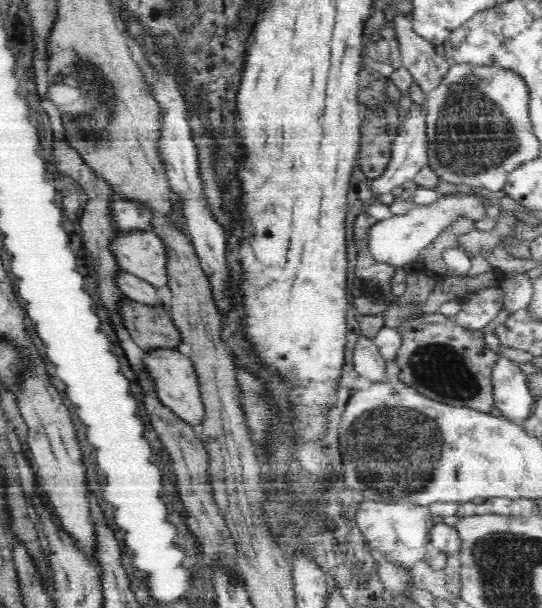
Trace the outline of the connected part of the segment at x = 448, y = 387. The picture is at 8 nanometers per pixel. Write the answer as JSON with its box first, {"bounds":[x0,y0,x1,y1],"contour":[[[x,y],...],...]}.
{"bounds":[396,312,496,414],"contour":[[[439,312],[407,320],[407,324],[401,324],[397,329],[403,335],[403,346],[396,355],[397,364],[401,369],[398,376],[401,382],[439,404],[470,408],[483,414],[489,414],[495,410],[492,366],[496,359],[496,350],[485,344],[481,329],[467,330]]]}

